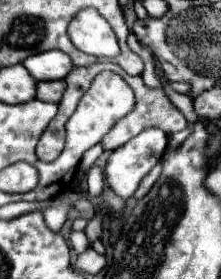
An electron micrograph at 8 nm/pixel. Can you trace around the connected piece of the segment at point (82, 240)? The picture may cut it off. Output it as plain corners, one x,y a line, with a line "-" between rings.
72,231
70,233
70,241
72,241
72,247
74,247
76,253
86,251
86,247
88,247
88,239
86,239
84,231

